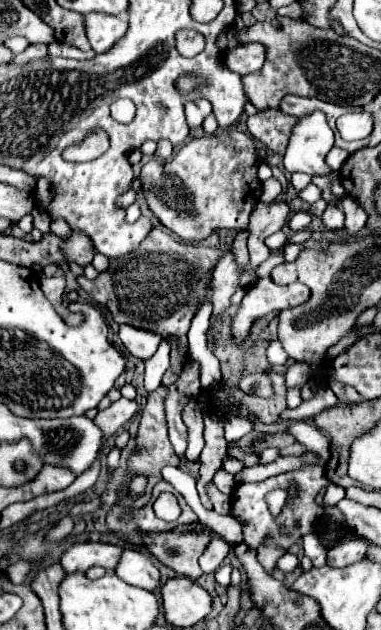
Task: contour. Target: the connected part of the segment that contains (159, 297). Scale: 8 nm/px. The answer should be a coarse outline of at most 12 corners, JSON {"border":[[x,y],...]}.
{"border":[[154,229],[136,253],[78,283],[116,323],[172,343],[186,333],[222,249]]}

